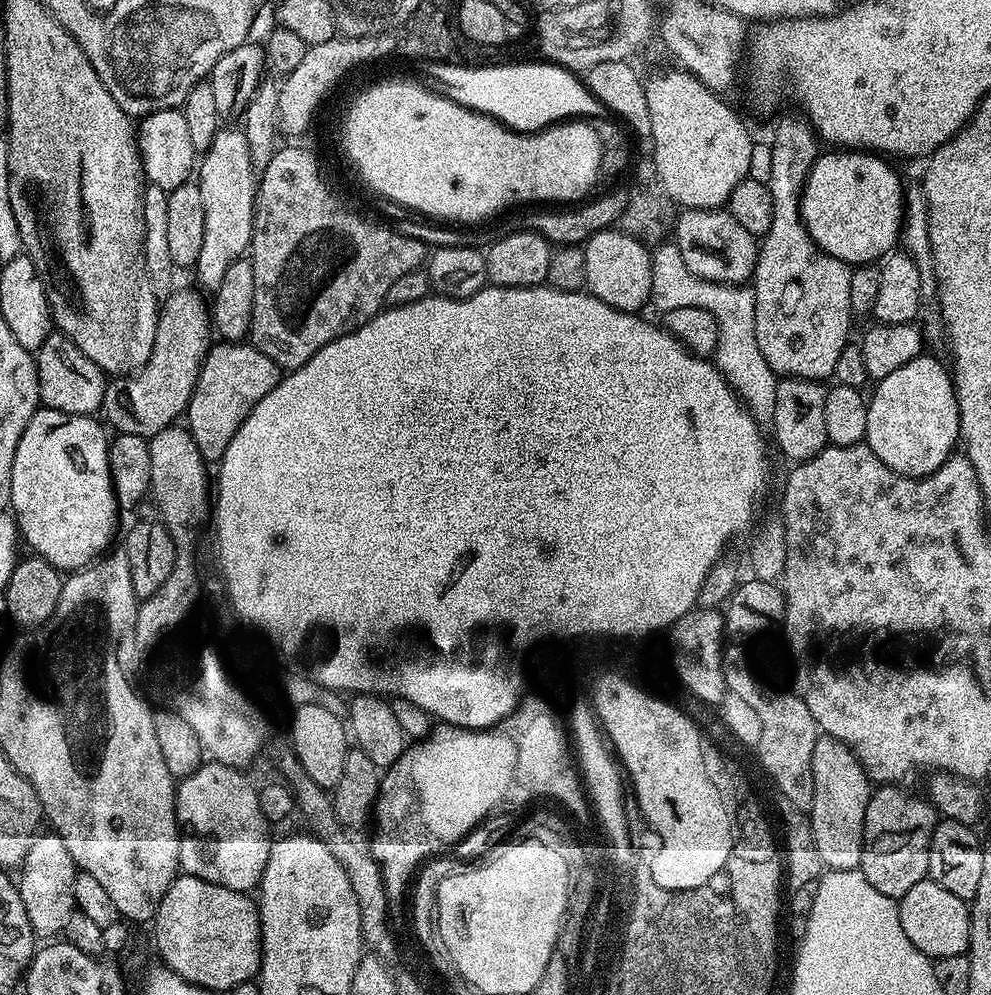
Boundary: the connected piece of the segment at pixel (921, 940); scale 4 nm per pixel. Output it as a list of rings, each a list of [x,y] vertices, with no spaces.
[[[925,878],[918,886],[910,886],[904,896],[899,897],[900,921],[906,938],[914,942],[918,951],[929,958],[962,956],[968,951],[970,938],[970,911],[965,901],[954,898],[950,890],[942,890],[933,880]]]

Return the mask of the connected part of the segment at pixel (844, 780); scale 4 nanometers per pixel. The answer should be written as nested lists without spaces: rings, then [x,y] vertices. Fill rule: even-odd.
[[[824,734],[817,739],[812,755],[812,807],[810,821],[813,842],[825,869],[851,872],[859,869],[864,849],[864,819],[873,785],[858,758],[841,740]]]

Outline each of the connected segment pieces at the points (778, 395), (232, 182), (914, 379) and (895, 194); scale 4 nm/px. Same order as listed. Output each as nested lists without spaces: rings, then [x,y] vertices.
[[[797,376],[777,379],[774,394],[774,414],[770,421],[772,432],[780,452],[791,462],[809,460],[827,448],[826,394],[828,388],[819,380],[807,380]]]
[[[224,126],[217,132],[214,142],[199,161],[198,183],[206,210],[206,235],[202,237],[202,251],[196,259],[194,273],[201,289],[215,290],[230,262],[241,259],[252,247],[258,170],[252,165],[248,139],[239,127]]]
[[[929,354],[915,356],[906,366],[886,374],[870,392],[864,439],[870,450],[903,476],[929,476],[953,455],[960,440],[956,385],[949,369]]]
[[[828,150],[825,156],[824,153],[817,155],[804,183],[800,213],[810,238],[822,251],[849,266],[868,266],[879,261],[889,255],[901,239],[906,188],[900,185],[895,170],[887,162],[887,159],[867,150]]]

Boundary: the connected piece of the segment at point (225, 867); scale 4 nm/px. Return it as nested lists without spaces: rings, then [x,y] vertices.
[[[204,762],[192,769],[192,772],[179,781],[176,789],[176,822],[180,826],[180,867],[189,876],[197,876],[206,882],[214,882],[226,886],[230,890],[251,893],[257,887],[266,870],[266,858],[270,858],[272,840],[267,836],[269,825],[264,819],[262,810],[258,810],[258,791],[250,781],[244,777],[245,773],[238,768],[232,768],[228,764],[219,762]]]

